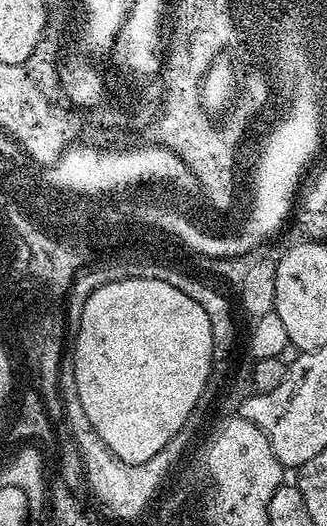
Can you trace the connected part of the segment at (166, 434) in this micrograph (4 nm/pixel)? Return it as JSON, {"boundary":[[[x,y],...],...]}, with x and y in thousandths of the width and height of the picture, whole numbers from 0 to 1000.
{"boundary":[[[489,525],[361,529],[278,555],[220,658],[229,732],[269,797],[336,859],[404,884],[462,875],[547,819],[609,760],[651,692],[633,593]]]}

